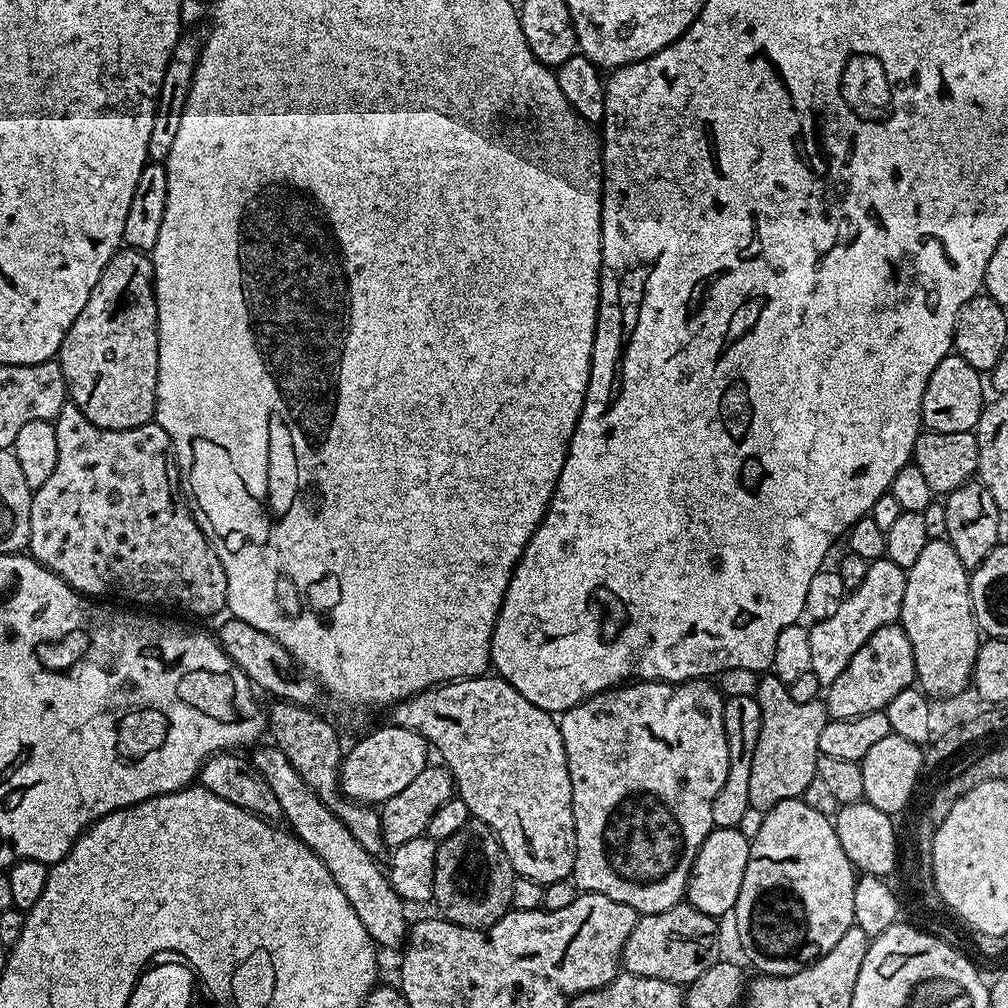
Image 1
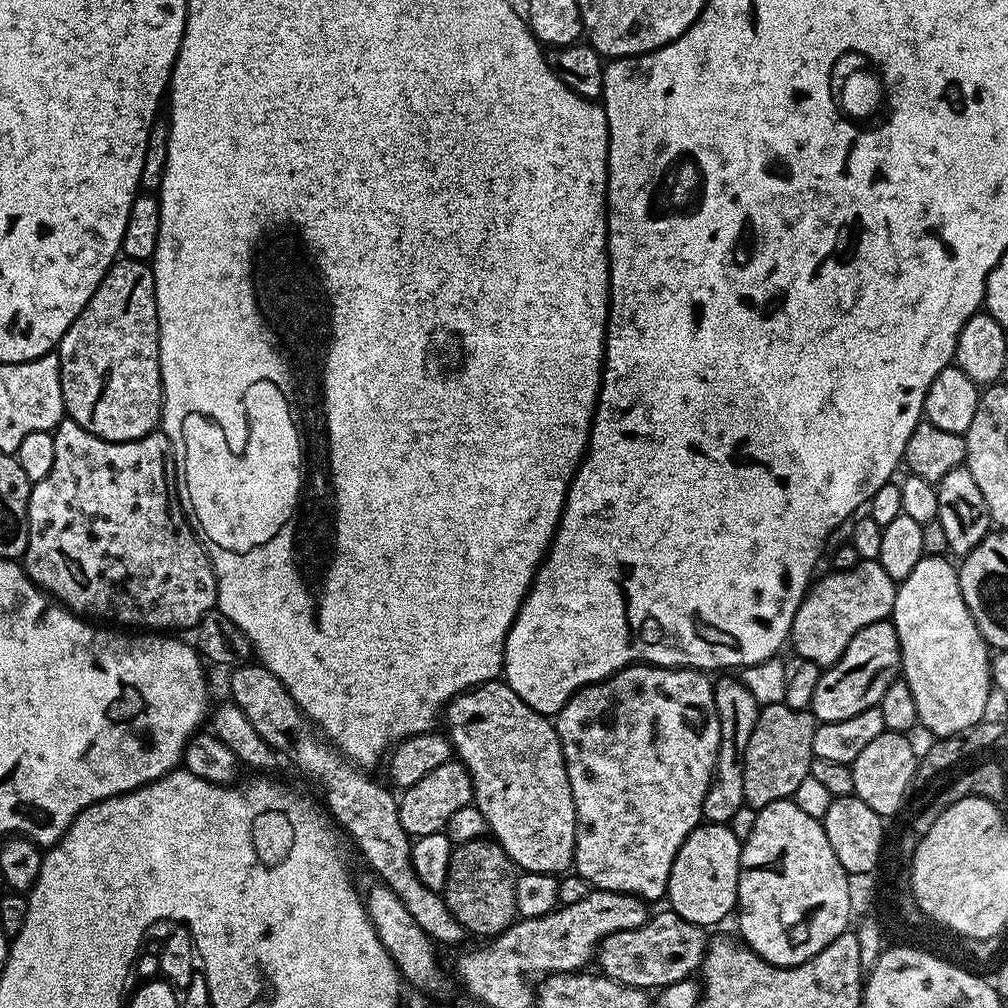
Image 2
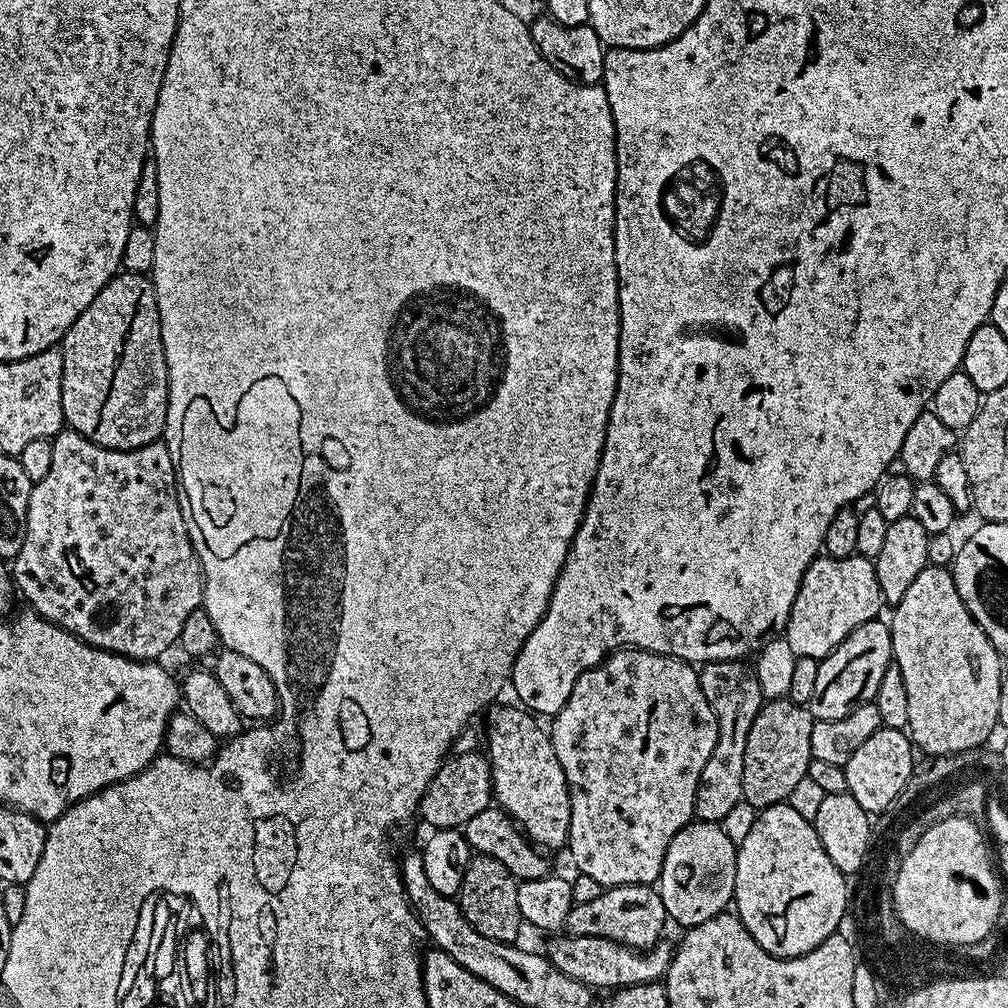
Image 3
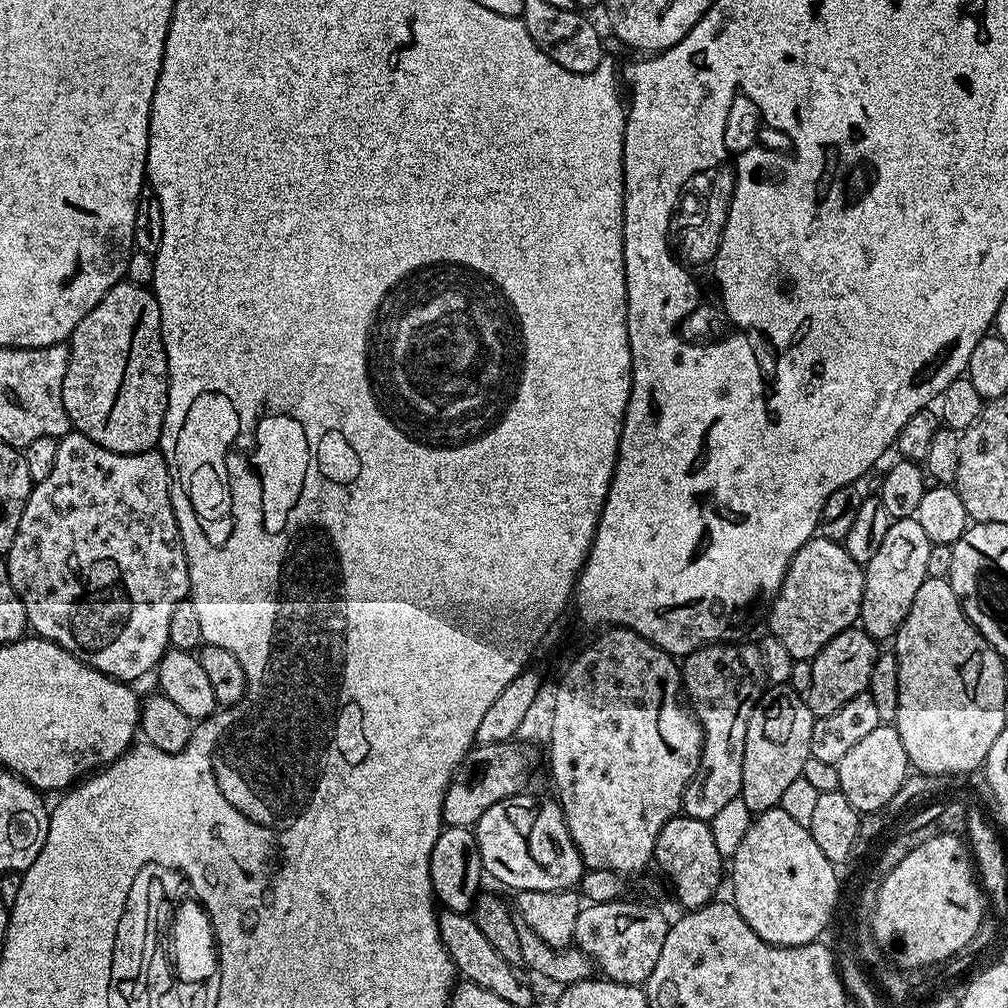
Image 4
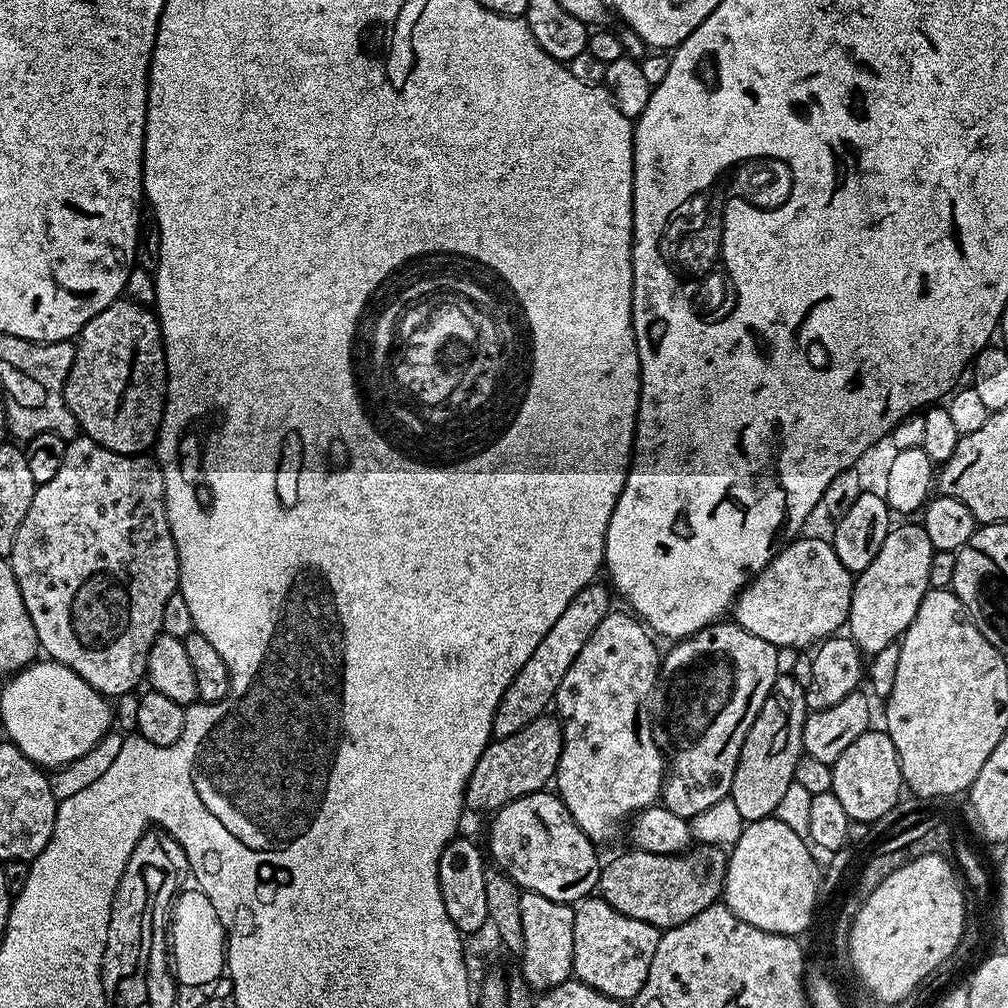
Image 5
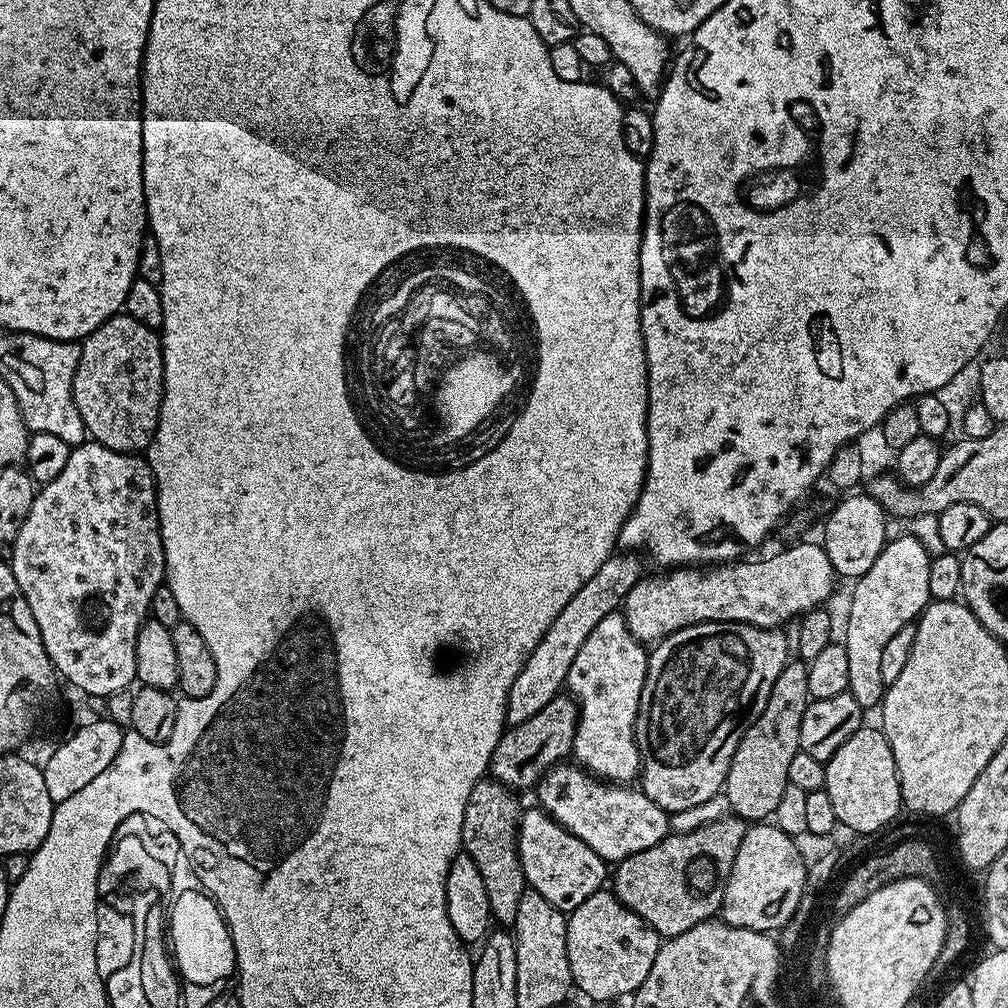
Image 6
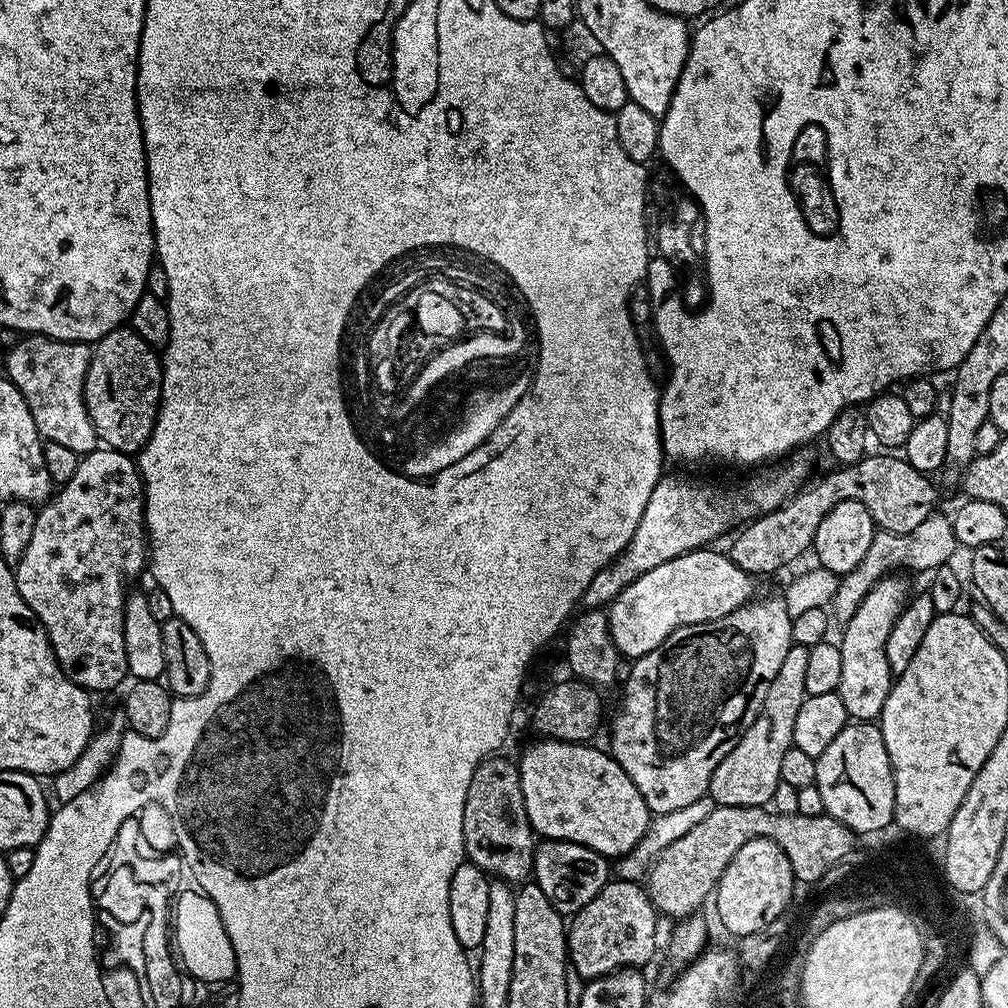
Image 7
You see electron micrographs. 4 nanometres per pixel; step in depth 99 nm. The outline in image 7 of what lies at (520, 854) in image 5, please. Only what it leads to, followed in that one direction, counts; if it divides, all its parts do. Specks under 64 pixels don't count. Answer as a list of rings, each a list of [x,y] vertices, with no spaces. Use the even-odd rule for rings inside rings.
[[[544,840],[535,849],[536,860],[532,863],[534,883],[550,898],[561,914],[574,914],[600,893],[610,879],[609,861],[581,844],[565,840]]]

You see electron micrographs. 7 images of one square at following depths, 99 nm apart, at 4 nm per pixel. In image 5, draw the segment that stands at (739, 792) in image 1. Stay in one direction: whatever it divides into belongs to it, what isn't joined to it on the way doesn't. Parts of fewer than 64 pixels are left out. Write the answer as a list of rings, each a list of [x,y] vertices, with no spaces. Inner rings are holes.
[[[735,622],[714,623],[693,636],[675,641],[671,647],[669,652],[663,653],[658,681],[659,691],[664,691],[664,732],[668,735],[662,804],[689,821],[730,796],[742,742],[750,726],[754,726],[754,718],[758,718],[766,694],[770,694],[776,677],[780,675],[778,654],[777,648],[766,642],[766,638],[750,634],[750,630]]]

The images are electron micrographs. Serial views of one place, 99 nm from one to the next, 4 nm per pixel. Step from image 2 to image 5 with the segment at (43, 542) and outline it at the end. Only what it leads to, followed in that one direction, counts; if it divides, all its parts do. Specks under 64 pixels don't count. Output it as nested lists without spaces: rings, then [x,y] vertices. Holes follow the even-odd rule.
[[[83,434],[77,435],[75,440],[68,441],[68,449],[58,474],[54,474],[50,482],[37,487],[34,498],[30,502],[30,510],[26,510],[26,518],[22,518],[22,526],[18,526],[18,534],[14,534],[10,563],[14,578],[18,582],[18,590],[22,590],[22,602],[30,614],[30,622],[34,622],[36,643],[42,649],[43,655],[74,670],[74,674],[81,676],[103,696],[115,698],[134,691],[139,686],[140,680],[142,684],[148,671],[150,646],[156,641],[156,637],[161,635],[162,609],[166,606],[166,598],[173,596],[180,586],[178,550],[174,546],[174,538],[170,534],[170,522],[166,518],[164,479],[159,463],[148,454],[125,454],[104,448]]]

